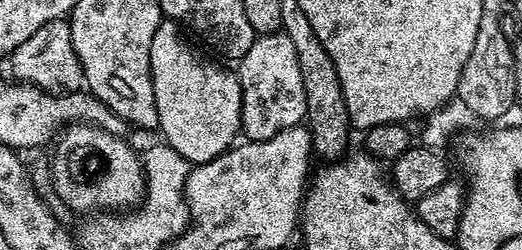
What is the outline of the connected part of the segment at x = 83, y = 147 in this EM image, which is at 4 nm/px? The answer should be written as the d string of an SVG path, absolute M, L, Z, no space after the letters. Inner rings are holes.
M79 122L63 127L56 137L54 157L50 160L50 180L55 194L72 211L90 212L86 214L130 210L141 204L146 194L144 160L139 153L138 156L134 153L128 141L94 124Z

